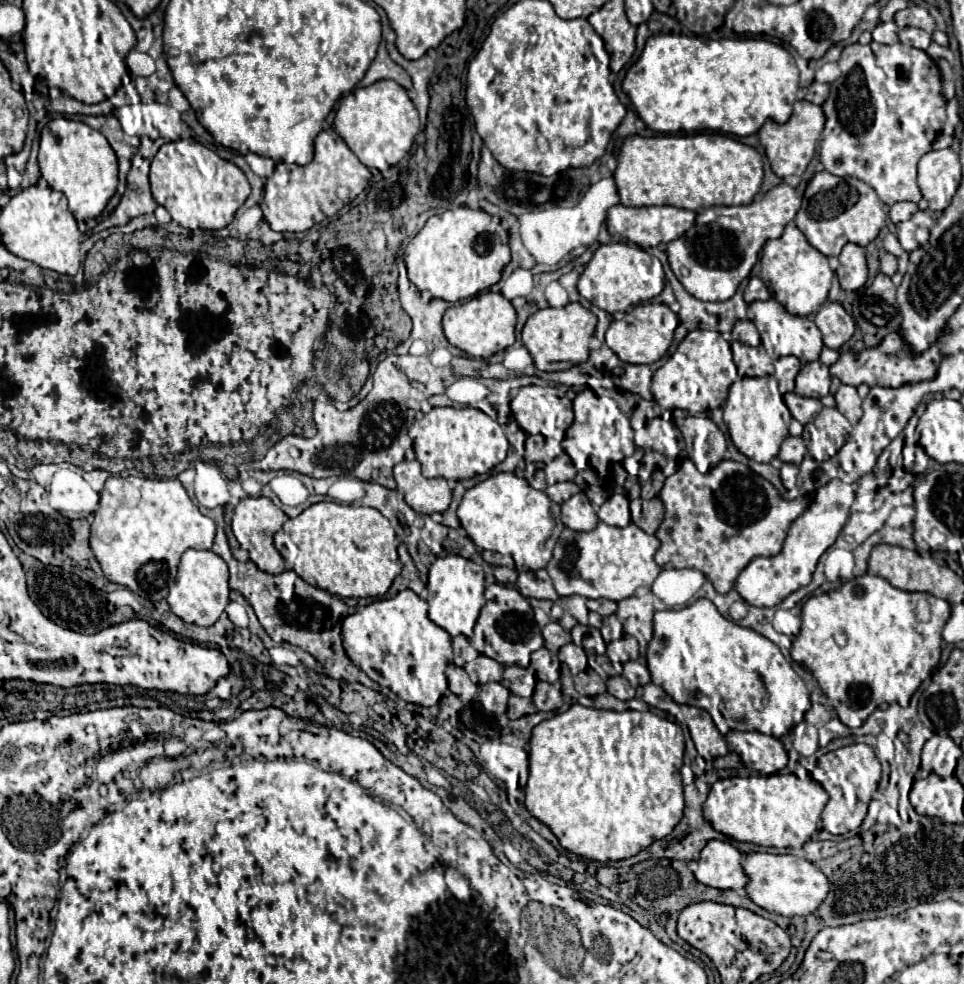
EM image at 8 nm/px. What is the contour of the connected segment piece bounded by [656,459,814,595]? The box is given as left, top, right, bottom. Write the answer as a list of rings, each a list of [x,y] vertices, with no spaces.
[[[684,459],[674,475],[664,481],[664,487],[658,495],[666,507],[664,521],[660,523],[656,537],[660,539],[660,549],[656,551],[656,563],[662,569],[698,569],[706,575],[716,591],[722,595],[734,587],[738,573],[754,559],[754,557],[772,557],[778,555],[782,543],[786,539],[790,523],[804,513],[814,493],[808,493],[800,499],[788,501],[780,497],[776,487],[764,477],[750,471],[746,465],[736,461],[720,461],[712,471],[700,473],[690,459]]]

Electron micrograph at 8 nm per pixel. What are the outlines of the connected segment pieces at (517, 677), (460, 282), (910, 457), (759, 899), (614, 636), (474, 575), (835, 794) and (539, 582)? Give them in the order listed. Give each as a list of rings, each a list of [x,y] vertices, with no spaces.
[[[506,667],[502,683],[514,695],[518,695],[518,697],[530,697],[534,693],[536,677],[534,677],[532,667]]]
[[[456,207],[430,217],[404,251],[408,279],[420,291],[426,289],[432,297],[450,303],[470,299],[498,283],[508,261],[508,233],[502,229],[500,221],[482,209],[470,207]]]
[[[904,445],[904,469],[912,475],[922,475],[928,469],[928,455],[920,445]]]
[[[754,852],[744,855],[744,871],[750,877],[746,885],[748,897],[762,909],[786,917],[810,915],[820,907],[828,895],[826,875],[810,861],[798,859],[794,855],[775,855],[768,852]]]
[[[615,615],[609,616],[608,619],[604,619],[604,625],[600,627],[600,633],[602,633],[606,643],[619,640],[624,634],[623,625]]]
[[[446,555],[444,559],[436,559],[428,571],[428,605],[430,619],[446,629],[452,637],[456,635],[472,635],[478,613],[484,605],[484,571],[478,563],[464,559],[460,555]]]
[[[846,745],[836,751],[830,751],[822,757],[818,757],[817,767],[811,775],[814,780],[828,789],[830,801],[822,813],[822,827],[832,835],[842,835],[846,831],[858,829],[866,817],[868,803],[872,799],[872,793],[878,787],[880,781],[880,763],[868,745]]]
[[[544,569],[538,571],[526,571],[518,575],[518,591],[524,597],[536,597],[536,599],[550,599],[550,601],[558,601],[560,595],[554,591],[552,587],[552,579]]]

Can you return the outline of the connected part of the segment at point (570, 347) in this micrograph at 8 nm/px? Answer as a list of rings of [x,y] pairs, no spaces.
[[[568,303],[566,307],[554,309],[546,307],[536,313],[532,313],[522,329],[522,341],[524,347],[530,351],[534,365],[540,371],[560,371],[568,369],[572,365],[584,363],[588,359],[588,341],[594,335],[596,329],[596,315],[582,307],[580,303]]]

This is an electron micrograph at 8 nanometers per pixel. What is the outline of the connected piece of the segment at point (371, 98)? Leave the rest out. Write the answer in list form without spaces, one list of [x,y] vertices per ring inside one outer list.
[[[384,79],[362,89],[354,89],[344,97],[336,111],[334,129],[366,167],[382,171],[406,157],[416,133],[420,131],[420,119],[414,103],[406,95],[406,89],[396,81]]]

